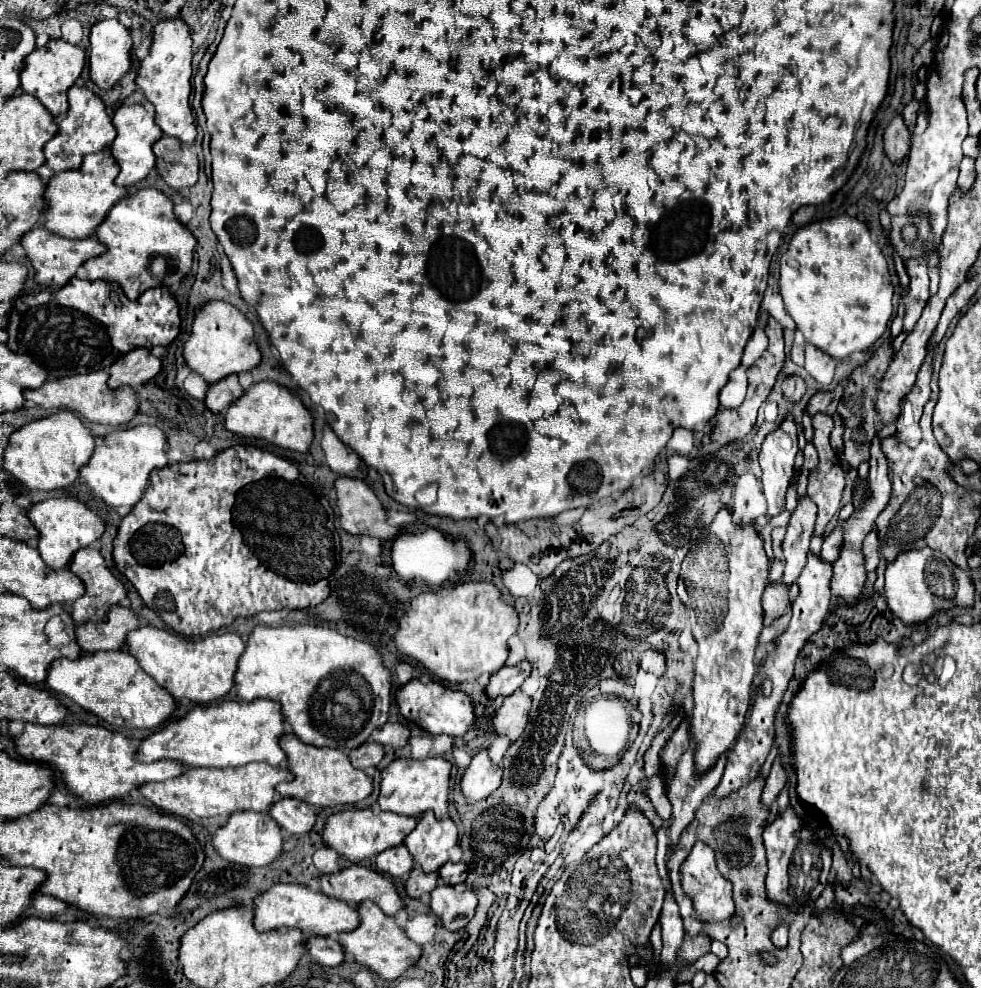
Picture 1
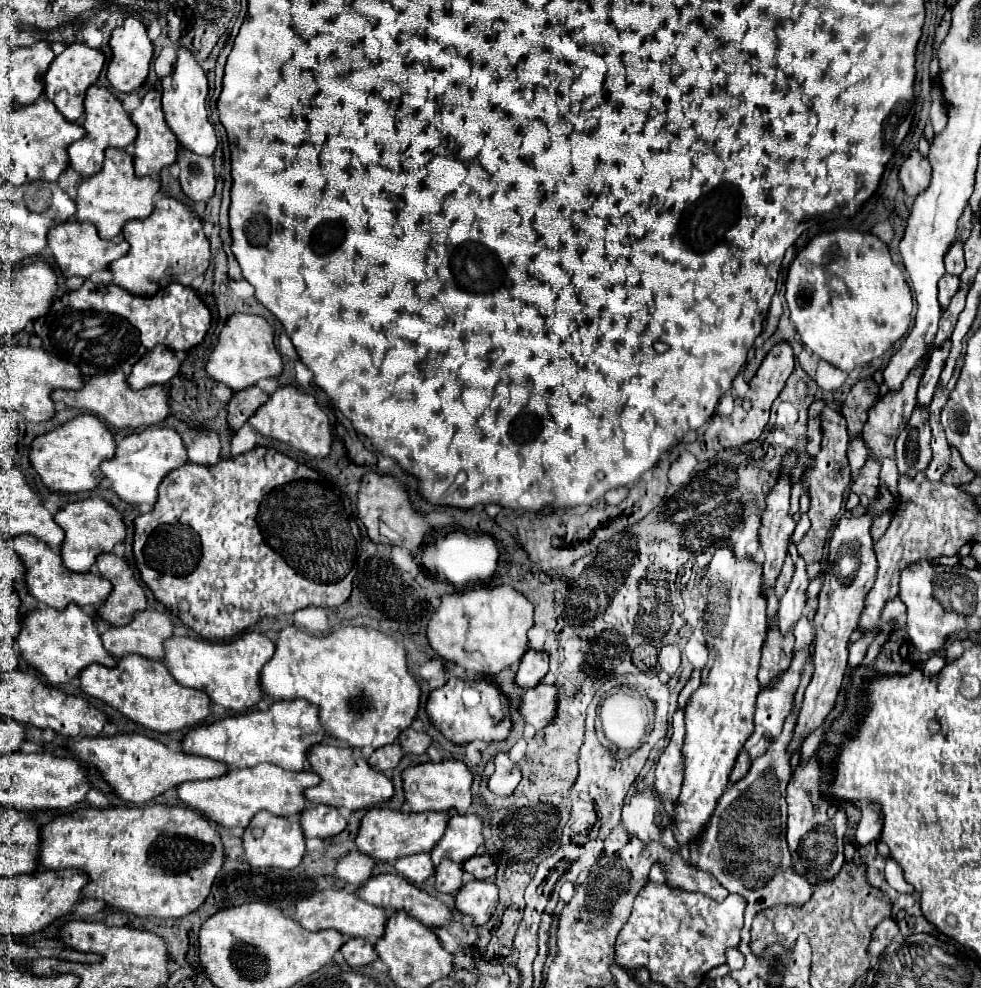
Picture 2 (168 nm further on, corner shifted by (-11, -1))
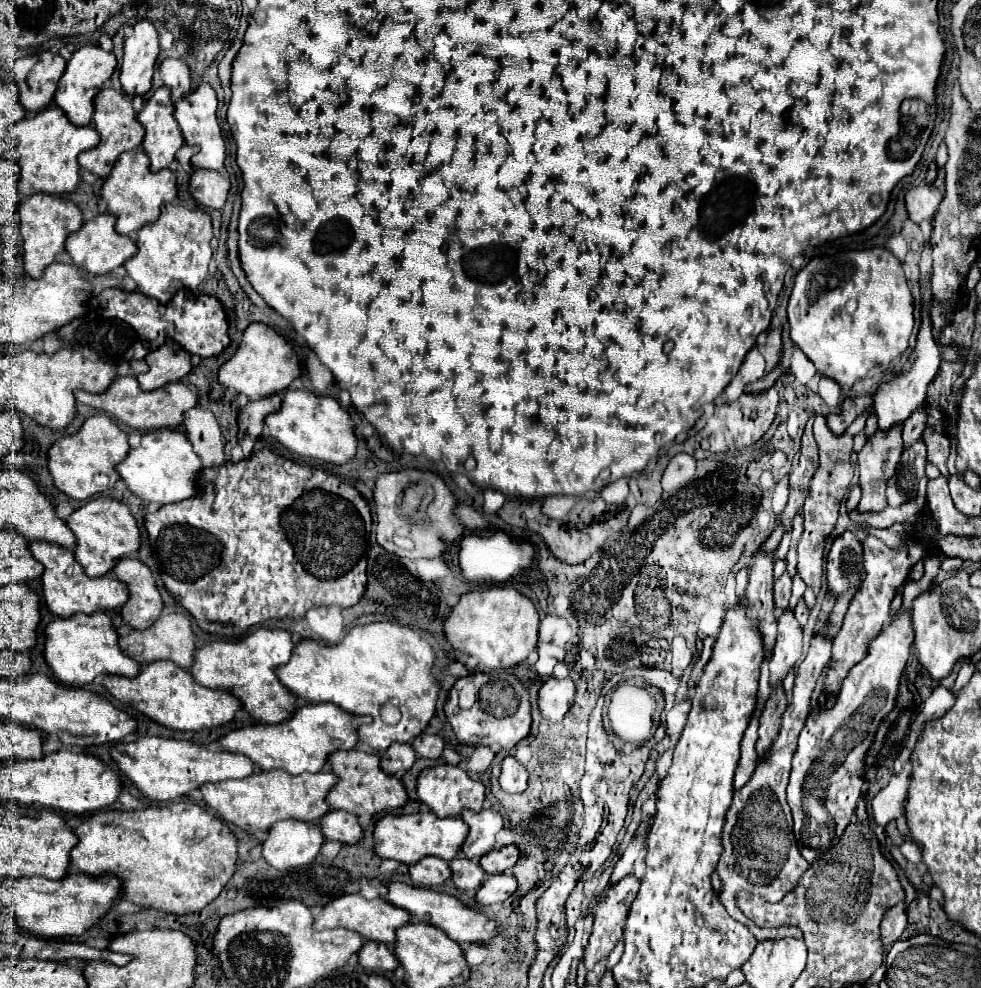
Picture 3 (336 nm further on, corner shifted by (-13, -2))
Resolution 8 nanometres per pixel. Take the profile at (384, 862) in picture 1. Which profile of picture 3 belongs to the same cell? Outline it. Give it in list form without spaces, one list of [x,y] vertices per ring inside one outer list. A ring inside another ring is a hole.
[[[423,857],[421,861],[409,865],[409,877],[415,885],[421,887],[437,887],[451,877],[451,869],[445,859],[439,857]]]

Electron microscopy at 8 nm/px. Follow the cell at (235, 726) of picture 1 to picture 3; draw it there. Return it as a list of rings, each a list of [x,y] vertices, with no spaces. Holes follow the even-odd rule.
[[[319,703],[319,705],[303,705],[295,709],[295,713],[277,725],[257,723],[241,729],[233,729],[227,735],[219,737],[219,747],[229,753],[243,753],[253,761],[257,769],[283,769],[291,775],[301,775],[305,771],[317,773],[323,769],[327,755],[353,749],[357,745],[357,727],[367,723],[367,717],[355,719],[347,711],[339,709],[335,703]]]

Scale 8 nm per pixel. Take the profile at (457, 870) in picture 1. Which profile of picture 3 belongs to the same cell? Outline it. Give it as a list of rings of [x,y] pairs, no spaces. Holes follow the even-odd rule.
[[[505,845],[497,851],[489,851],[481,857],[479,865],[483,867],[483,871],[487,875],[493,875],[493,873],[503,873],[503,871],[509,871],[515,861],[519,859],[519,849],[515,845]]]

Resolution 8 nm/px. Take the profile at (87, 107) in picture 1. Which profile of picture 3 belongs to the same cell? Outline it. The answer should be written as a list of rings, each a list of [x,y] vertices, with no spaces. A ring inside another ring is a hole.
[[[103,89],[99,91],[99,95],[95,97],[95,113],[93,113],[93,125],[99,131],[99,145],[93,149],[87,149],[79,155],[79,165],[81,169],[87,169],[99,177],[107,177],[111,173],[111,167],[115,163],[115,159],[123,153],[123,151],[131,151],[137,145],[141,145],[145,129],[141,127],[141,123],[137,121],[137,115],[133,111],[131,101],[121,95],[115,89]]]

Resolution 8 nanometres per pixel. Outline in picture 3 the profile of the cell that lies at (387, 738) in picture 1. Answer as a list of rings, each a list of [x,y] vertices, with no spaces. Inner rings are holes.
[[[429,733],[417,735],[409,745],[417,751],[419,757],[427,757],[427,759],[437,759],[443,751],[443,739],[439,735],[429,735]]]

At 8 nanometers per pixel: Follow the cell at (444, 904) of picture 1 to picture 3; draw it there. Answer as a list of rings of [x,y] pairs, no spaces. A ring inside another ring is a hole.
[[[497,873],[497,875],[487,877],[485,883],[477,889],[475,901],[481,907],[503,903],[515,889],[517,889],[517,883],[515,883],[513,873]]]

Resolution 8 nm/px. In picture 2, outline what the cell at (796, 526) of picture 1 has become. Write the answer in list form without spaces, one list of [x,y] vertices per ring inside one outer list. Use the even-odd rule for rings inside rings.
[[[801,558],[797,560],[795,566],[795,574],[791,580],[791,586],[787,588],[785,596],[779,600],[779,612],[777,612],[777,626],[781,634],[787,634],[795,628],[795,624],[799,622],[799,618],[803,616],[803,608],[805,608],[805,590],[809,586],[807,574],[805,574],[805,562],[801,562]]]

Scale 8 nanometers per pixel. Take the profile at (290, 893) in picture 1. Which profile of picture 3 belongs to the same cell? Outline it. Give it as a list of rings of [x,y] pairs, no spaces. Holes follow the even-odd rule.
[[[355,893],[355,895],[343,895],[333,899],[331,903],[327,903],[325,907],[321,907],[319,915],[313,919],[313,927],[315,931],[319,929],[333,929],[333,927],[345,927],[351,931],[357,931],[359,935],[363,935],[363,939],[371,939],[371,941],[379,941],[385,945],[393,945],[395,943],[395,929],[399,925],[405,925],[409,921],[409,913],[405,909],[399,909],[391,903],[387,903],[385,899],[365,899],[363,895]]]

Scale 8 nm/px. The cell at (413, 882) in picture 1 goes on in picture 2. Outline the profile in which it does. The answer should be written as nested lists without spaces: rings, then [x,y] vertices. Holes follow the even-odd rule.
[[[441,860],[435,870],[435,890],[443,894],[455,894],[463,886],[463,868],[451,860]]]

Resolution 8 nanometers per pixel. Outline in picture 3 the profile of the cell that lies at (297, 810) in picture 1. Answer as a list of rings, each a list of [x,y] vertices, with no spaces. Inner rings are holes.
[[[329,811],[319,823],[323,837],[339,843],[359,843],[363,837],[363,829],[357,823],[357,817],[349,811]]]

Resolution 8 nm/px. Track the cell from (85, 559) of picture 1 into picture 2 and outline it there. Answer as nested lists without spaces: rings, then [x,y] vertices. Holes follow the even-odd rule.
[[[115,554],[97,556],[97,572],[113,582],[113,592],[99,608],[99,616],[113,626],[127,626],[135,612],[147,608],[145,592],[135,578],[135,572],[129,568],[125,558]]]

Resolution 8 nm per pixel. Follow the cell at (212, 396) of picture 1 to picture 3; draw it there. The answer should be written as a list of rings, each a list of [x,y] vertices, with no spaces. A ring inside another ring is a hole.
[[[269,395],[269,397],[257,399],[257,401],[249,401],[239,411],[239,417],[237,417],[237,423],[239,423],[237,439],[239,439],[239,445],[241,445],[245,457],[251,455],[253,445],[255,445],[255,441],[261,435],[265,415],[277,411],[279,405],[281,405],[281,397],[279,395]]]

